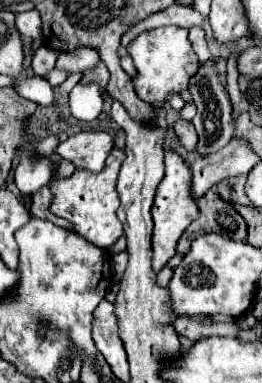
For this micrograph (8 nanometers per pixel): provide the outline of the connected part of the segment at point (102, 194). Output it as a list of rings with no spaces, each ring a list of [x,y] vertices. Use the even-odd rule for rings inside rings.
[[[111,149],[101,173],[77,169],[69,179],[53,179],[53,183],[49,183],[53,195],[49,209],[57,217],[67,219],[79,237],[87,239],[89,243],[101,249],[109,249],[123,235],[123,227],[115,215],[119,209],[119,195],[115,191],[115,185],[117,185],[117,175],[123,159],[125,153],[121,149]]]

